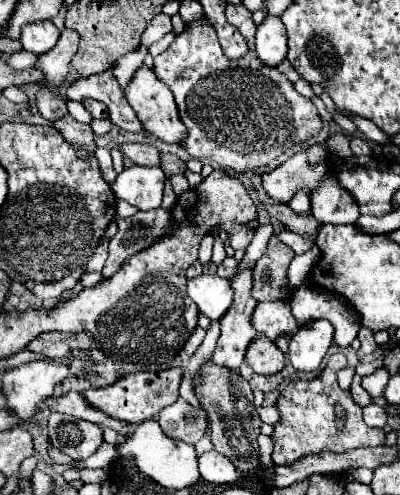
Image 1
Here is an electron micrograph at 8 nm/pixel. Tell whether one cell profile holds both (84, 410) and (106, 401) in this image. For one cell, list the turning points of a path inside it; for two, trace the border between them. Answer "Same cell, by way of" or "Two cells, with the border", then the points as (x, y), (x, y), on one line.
Two cells, with the border (83, 393), (88, 402), (93, 404), (93, 407), (104, 411), (111, 417), (132, 423), (133, 427)

